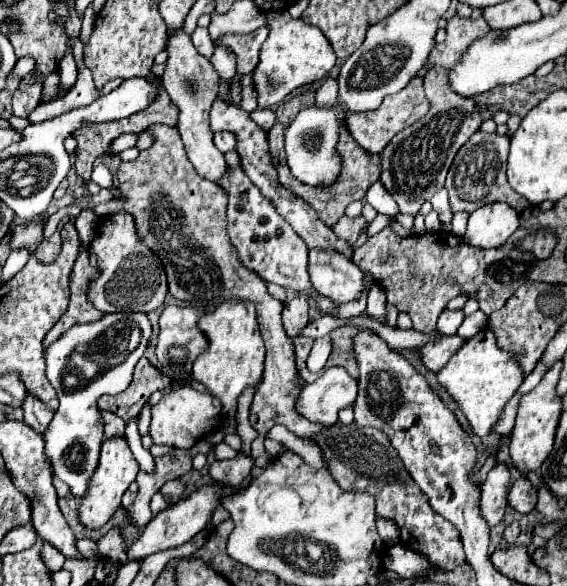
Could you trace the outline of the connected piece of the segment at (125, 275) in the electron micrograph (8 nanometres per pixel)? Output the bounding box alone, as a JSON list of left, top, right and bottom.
[89,213,167,313]

